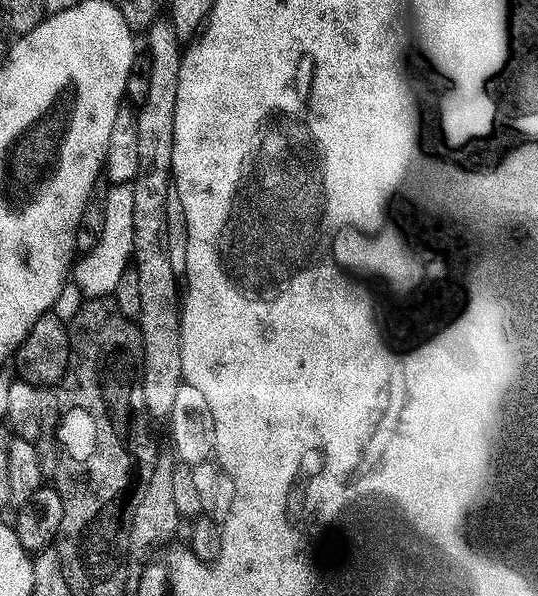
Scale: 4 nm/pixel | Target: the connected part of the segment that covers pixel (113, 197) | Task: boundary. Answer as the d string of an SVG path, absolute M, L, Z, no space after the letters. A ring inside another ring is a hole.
M130 184L111 185L107 196L104 196L102 209L104 210L104 226L100 238L93 250L81 257L82 261L75 263L72 268L72 282L80 289L83 297L106 298L118 288L126 268L131 267L134 243L132 230L134 229L133 187Z

